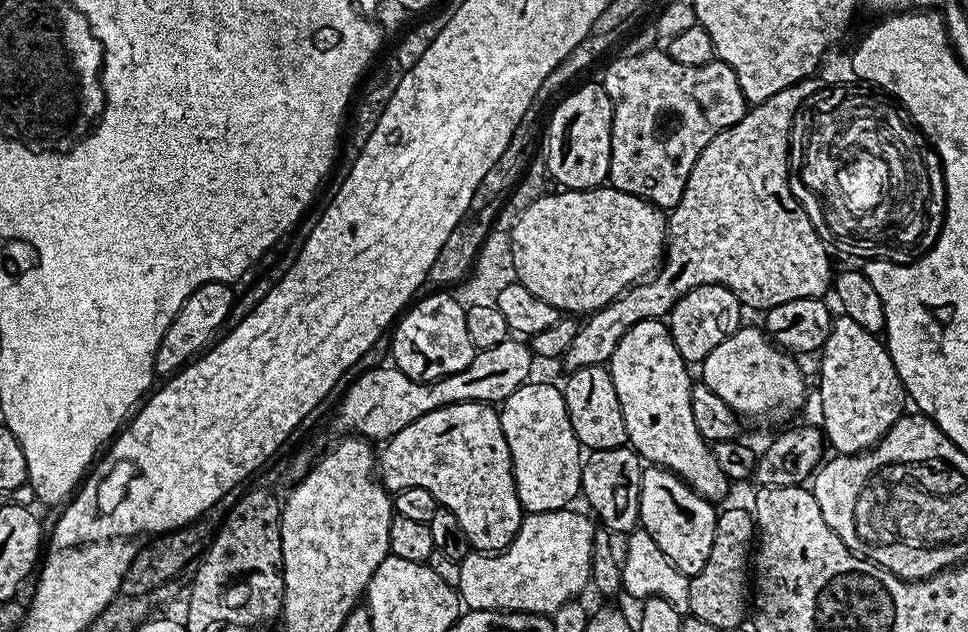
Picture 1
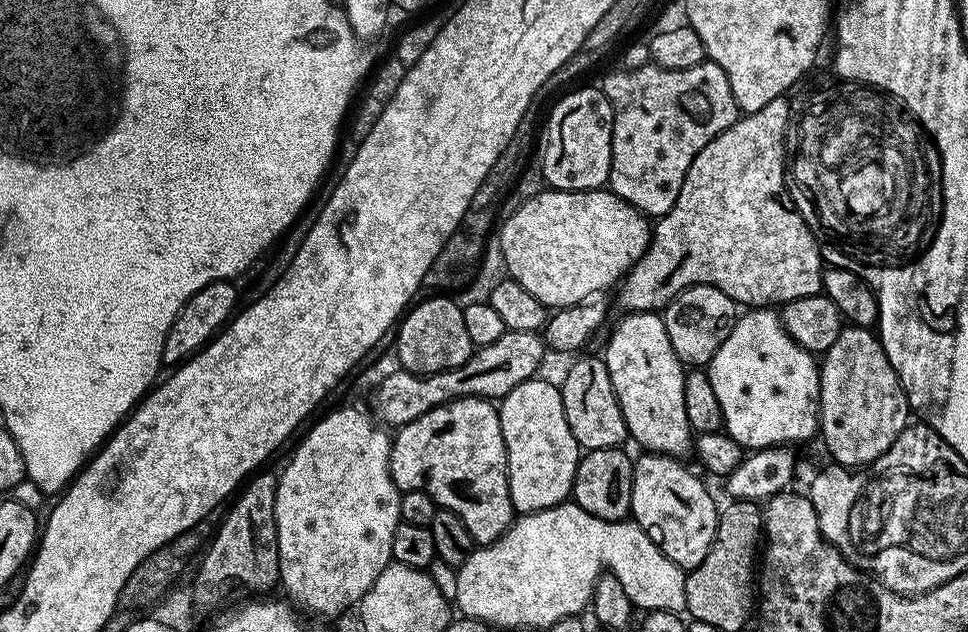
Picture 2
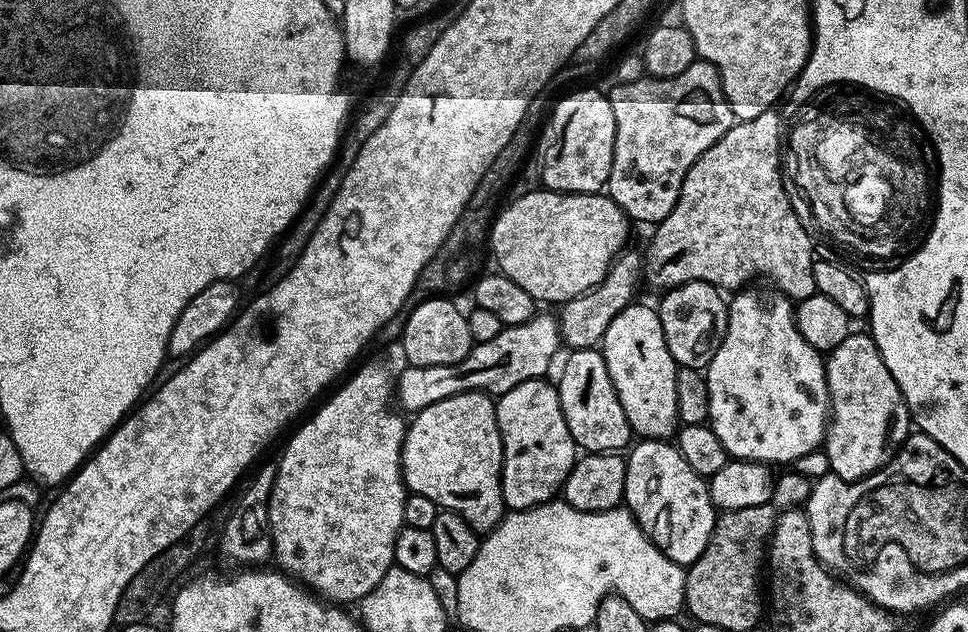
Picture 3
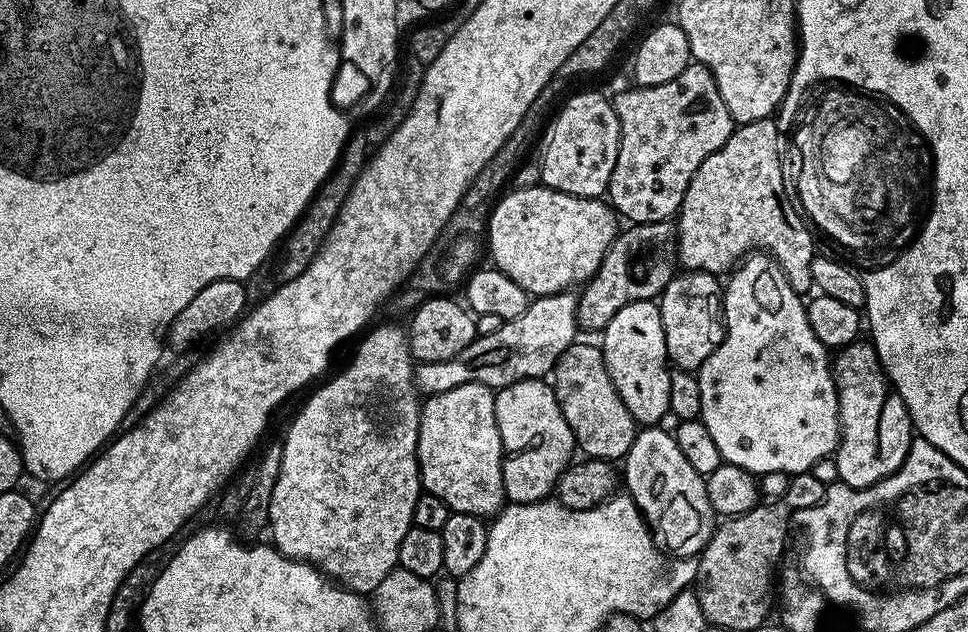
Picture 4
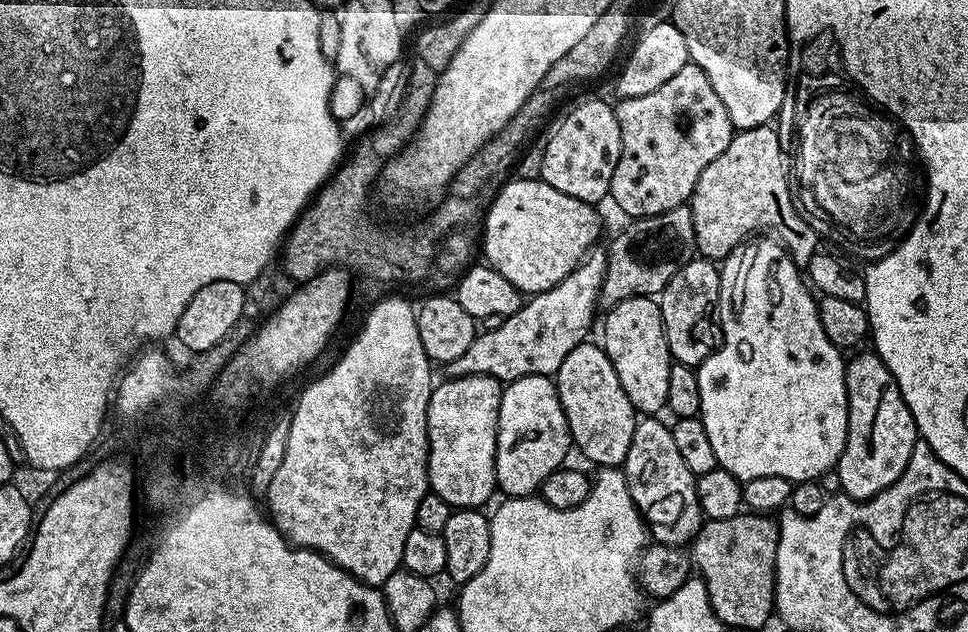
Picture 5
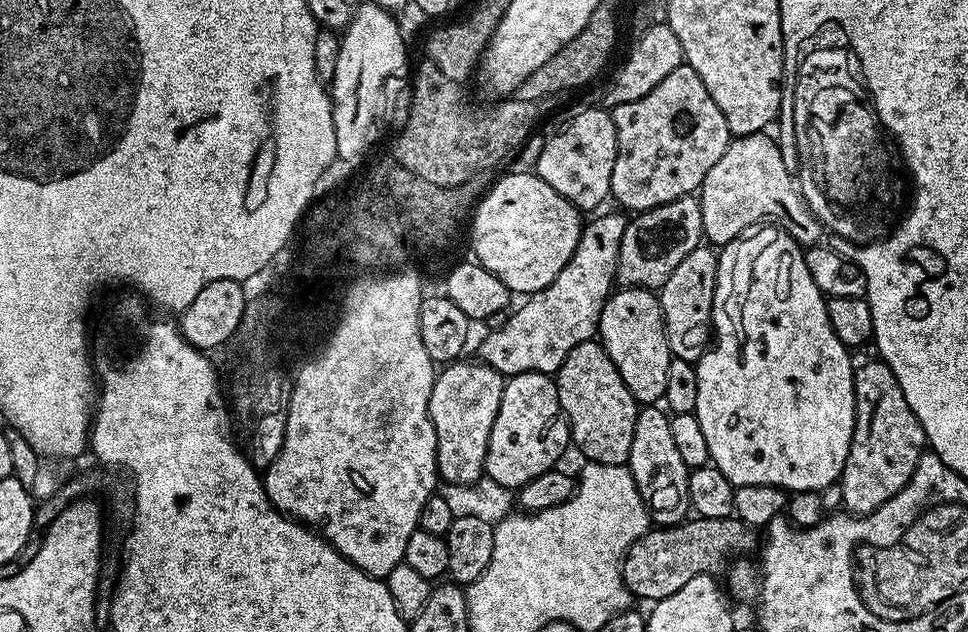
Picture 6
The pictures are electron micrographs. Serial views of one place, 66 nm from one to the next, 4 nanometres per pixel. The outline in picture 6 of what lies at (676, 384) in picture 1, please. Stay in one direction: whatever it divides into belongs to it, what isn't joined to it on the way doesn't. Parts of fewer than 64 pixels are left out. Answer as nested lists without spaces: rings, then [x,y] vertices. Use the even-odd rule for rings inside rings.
[[[620,288],[609,295],[600,315],[599,343],[614,362],[622,382],[641,405],[652,406],[663,401],[666,390],[666,370],[674,358],[668,351],[664,333],[664,315],[655,291],[647,288]]]

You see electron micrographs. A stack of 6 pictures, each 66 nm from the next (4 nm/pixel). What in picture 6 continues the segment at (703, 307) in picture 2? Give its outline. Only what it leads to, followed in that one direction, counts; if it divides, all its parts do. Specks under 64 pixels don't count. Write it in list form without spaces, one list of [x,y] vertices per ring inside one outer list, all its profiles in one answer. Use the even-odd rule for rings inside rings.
[[[701,246],[690,250],[686,258],[674,269],[674,274],[666,278],[666,282],[658,290],[660,309],[664,315],[664,333],[668,339],[668,351],[677,360],[699,361],[700,357],[708,351],[710,341],[714,336],[712,327],[712,307],[714,306],[714,290],[718,278],[718,252],[715,247]]]

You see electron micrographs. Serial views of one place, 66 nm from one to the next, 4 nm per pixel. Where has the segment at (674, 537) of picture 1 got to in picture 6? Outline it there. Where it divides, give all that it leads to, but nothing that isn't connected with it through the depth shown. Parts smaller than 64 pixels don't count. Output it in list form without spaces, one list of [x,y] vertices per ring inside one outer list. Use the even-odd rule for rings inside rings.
[[[644,406],[637,411],[634,442],[630,442],[627,466],[632,472],[638,494],[648,507],[653,525],[675,526],[689,519],[688,474],[690,469],[686,466],[686,462],[682,462],[678,450],[674,450],[674,437],[670,434],[670,416],[663,407]]]

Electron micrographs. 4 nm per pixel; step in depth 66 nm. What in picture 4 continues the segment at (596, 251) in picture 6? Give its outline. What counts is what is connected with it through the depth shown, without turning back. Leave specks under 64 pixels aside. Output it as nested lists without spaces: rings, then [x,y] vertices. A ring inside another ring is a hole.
[[[566,291],[533,299],[528,305],[526,314],[503,321],[494,334],[477,336],[470,346],[466,346],[466,350],[462,350],[462,354],[446,362],[420,364],[419,391],[421,393],[424,391],[425,397],[437,396],[446,390],[454,390],[467,384],[481,384],[499,390],[514,382],[547,377],[560,361],[560,355],[577,339],[577,297],[572,295],[571,291]]]

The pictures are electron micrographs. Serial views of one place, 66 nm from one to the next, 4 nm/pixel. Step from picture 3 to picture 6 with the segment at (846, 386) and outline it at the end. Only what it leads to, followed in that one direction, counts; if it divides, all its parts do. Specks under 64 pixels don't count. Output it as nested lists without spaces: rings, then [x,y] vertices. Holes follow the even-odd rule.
[[[879,358],[868,360],[854,371],[854,398],[856,399],[856,421],[850,442],[850,454],[846,454],[846,466],[839,483],[842,486],[844,508],[857,516],[868,516],[882,506],[898,490],[910,482],[921,456],[926,451],[924,431],[902,394],[902,386],[890,370],[890,366]]]

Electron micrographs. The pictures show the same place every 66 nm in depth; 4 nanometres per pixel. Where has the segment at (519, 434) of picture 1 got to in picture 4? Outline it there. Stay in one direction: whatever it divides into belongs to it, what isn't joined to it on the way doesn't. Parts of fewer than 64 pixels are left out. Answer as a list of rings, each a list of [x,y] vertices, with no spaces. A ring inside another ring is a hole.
[[[547,379],[523,380],[496,392],[496,421],[504,447],[504,494],[514,504],[536,504],[549,499],[560,475],[573,463],[576,439]]]

